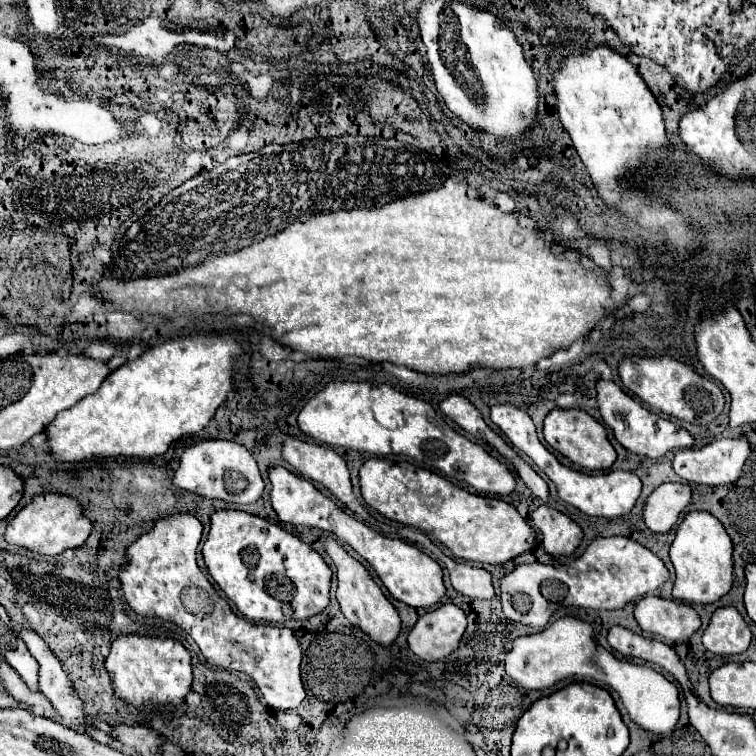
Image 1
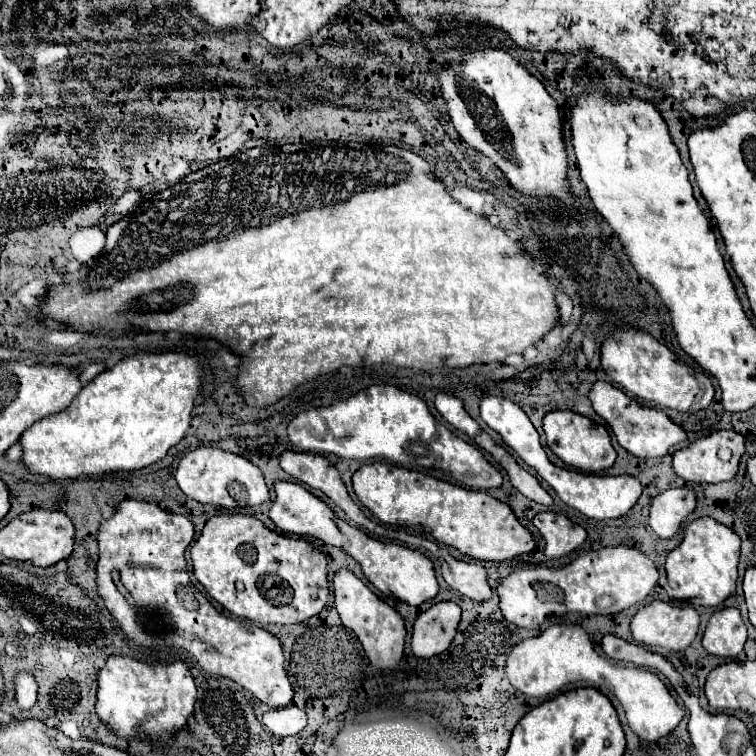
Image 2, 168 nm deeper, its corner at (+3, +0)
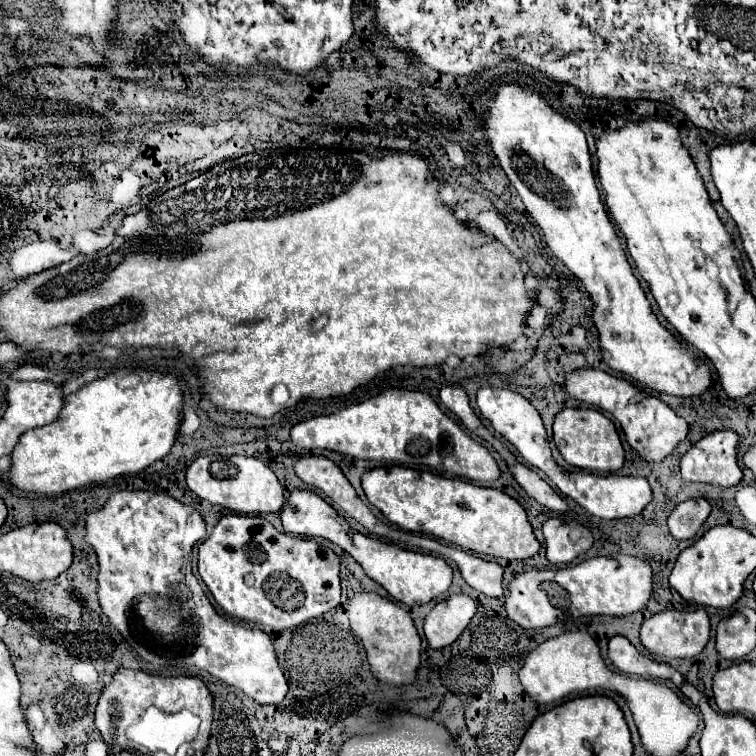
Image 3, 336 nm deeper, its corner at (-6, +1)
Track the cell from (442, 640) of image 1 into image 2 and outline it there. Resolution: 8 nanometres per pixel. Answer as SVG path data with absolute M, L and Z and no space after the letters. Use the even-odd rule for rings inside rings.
M452 601L434 603L418 615L412 633L412 651L416 657L434 657L448 649L460 623L460 607Z

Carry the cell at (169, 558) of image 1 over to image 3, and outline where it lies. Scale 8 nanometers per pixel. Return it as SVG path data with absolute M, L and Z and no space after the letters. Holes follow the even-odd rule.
M127 490L125 492L115 492L115 494L109 496L107 504L101 510L87 514L87 536L85 536L85 540L95 548L97 556L99 556L99 576L97 576L97 580L99 580L99 594L97 596L99 596L101 608L107 614L109 622L127 638L127 642L137 650L137 654L143 660L147 660L147 662L151 662L155 666L197 666L197 668L209 672L211 676L223 680L225 684L243 690L247 696L251 696L259 704L273 704L273 706L277 706L277 704L281 704L285 700L285 696L289 692L289 684L287 684L287 680L285 680L285 676L283 676L283 672L279 668L277 652L275 652L275 644L273 644L271 636L267 632L263 632L261 628L241 626L241 624L237 624L237 622L217 614L217 610L211 606L211 602L205 596L205 592L201 590L199 580L191 572L191 550L193 550L193 546L197 542L205 540L205 522L203 522L201 514L195 508L185 506L185 504L177 502L175 498L171 498L167 494L159 494L159 492L139 492L139 490L135 490L135 492L127 492Z

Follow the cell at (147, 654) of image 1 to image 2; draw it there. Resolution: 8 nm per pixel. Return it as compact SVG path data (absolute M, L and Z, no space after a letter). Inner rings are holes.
M114 655L98 673L96 715L120 739L130 739L130 735L134 735L134 727L140 723L144 723L146 731L158 737L170 733L170 729L178 731L186 727L188 719L194 715L194 705L196 683L182 661L168 667L150 667L146 663L134 661L132 657ZM152 713L160 715L148 719Z

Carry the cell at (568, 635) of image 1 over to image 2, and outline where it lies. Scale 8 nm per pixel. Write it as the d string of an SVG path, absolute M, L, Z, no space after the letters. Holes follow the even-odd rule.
M552 625L538 637L520 641L508 655L506 673L510 683L520 693L530 697L552 697L560 693L564 685L578 683L578 681L592 683L592 687L606 687L622 703L626 711L628 727L640 739L650 743L670 735L684 717L684 709L678 707L678 703L674 701L668 687L660 681L658 675L646 669L626 667L608 661L606 657L600 657L592 647L590 637L580 625Z

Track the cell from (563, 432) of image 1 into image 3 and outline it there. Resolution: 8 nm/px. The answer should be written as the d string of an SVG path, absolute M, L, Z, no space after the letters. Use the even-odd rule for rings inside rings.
M565 408L565 410L561 410L555 416L553 440L555 440L555 446L561 452L561 456L571 466L577 466L577 468L583 466L585 470L591 470L591 472L617 472L623 466L623 460L625 460L625 450L621 446L621 440L619 440L615 424L605 414L601 414L597 410L591 410L591 408Z

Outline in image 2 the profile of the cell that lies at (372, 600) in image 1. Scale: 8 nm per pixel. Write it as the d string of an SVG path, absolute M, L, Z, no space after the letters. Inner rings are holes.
M340 569L334 577L334 603L338 609L338 615L342 623L354 631L358 637L370 665L376 669L394 669L404 655L404 641L406 641L406 629L404 619L400 613L396 613L388 603L384 603L380 597L376 597L354 573L348 569Z

